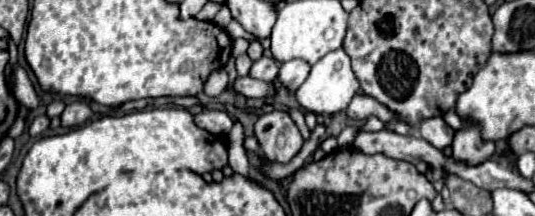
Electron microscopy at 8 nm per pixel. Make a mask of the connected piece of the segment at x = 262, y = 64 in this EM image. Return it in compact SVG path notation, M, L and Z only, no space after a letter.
M259 58L253 62L251 70L249 70L249 76L251 78L257 78L257 80L265 80L265 82L273 82L277 78L277 72L279 72L279 64L277 60L273 58Z

